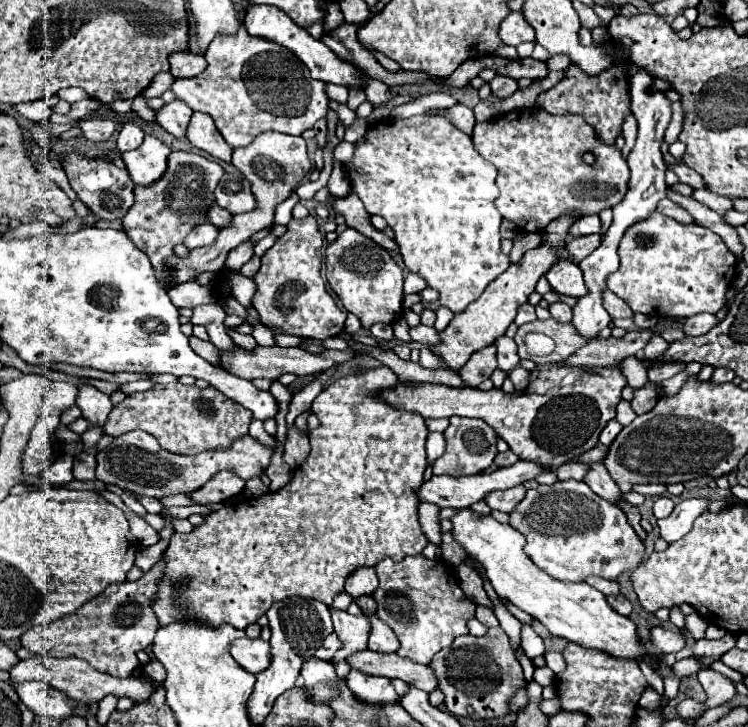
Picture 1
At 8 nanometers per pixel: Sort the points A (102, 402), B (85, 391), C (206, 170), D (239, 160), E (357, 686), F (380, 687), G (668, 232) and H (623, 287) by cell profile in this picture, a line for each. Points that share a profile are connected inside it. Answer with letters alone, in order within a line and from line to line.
A B
C
D
E F
G H

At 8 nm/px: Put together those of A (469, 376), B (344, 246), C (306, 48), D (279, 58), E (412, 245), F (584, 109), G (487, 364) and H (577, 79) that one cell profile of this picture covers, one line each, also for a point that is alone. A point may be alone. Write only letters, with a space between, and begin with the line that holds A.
A G
B
C
D
E
F H

